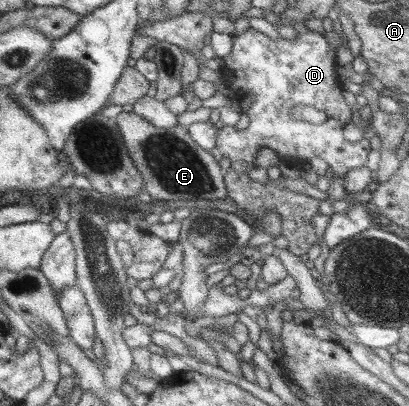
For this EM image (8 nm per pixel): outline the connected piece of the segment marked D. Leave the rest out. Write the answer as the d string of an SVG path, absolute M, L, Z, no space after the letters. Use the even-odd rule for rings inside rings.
M249 27L249 30L240 36L234 35L231 53L223 58L222 80L224 84L231 86L236 93L235 98L252 97L253 101L249 108L242 113L248 114L250 123L242 130L234 126L223 126L216 131L216 148L220 150L223 157L228 157L230 164L233 162L244 162L244 164L255 165L256 156L262 148L274 150L281 160L287 160L298 167L312 161L314 157L326 162L326 165L338 177L340 183L346 173L354 168L360 168L367 162L368 153L371 151L370 141L362 137L360 140L351 141L344 135L344 127L347 122L355 118L352 107L344 99L344 88L336 73L336 51L340 41L337 37L308 31L298 33L292 39L270 39L264 33ZM295 106L311 106L316 110L326 113L328 120L320 124L310 124L306 121L298 122L291 117L291 110Z

